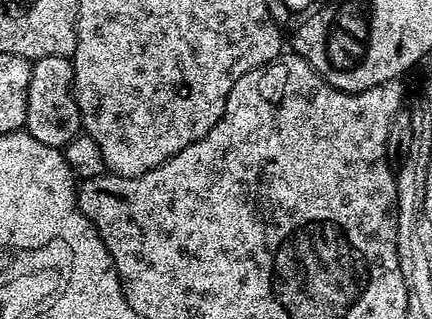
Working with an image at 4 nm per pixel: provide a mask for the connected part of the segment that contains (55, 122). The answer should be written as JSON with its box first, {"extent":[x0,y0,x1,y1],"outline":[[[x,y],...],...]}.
{"extent":[25,56,82,148],"outline":[[[44,56],[33,59],[28,84],[28,112],[25,133],[40,144],[64,148],[82,130],[82,117],[74,99],[74,64],[64,56]]]}

